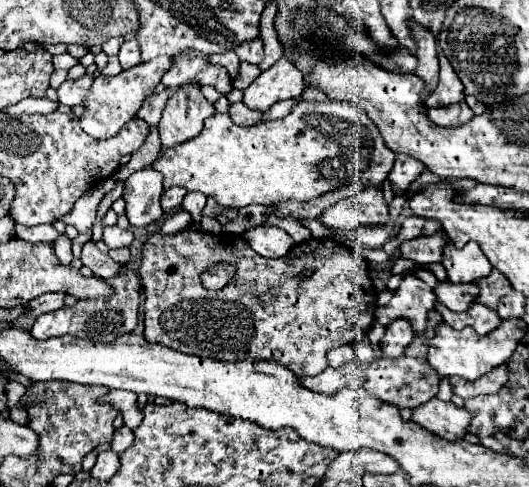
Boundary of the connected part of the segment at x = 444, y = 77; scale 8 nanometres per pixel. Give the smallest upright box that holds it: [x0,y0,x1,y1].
[426,52,464,108]

